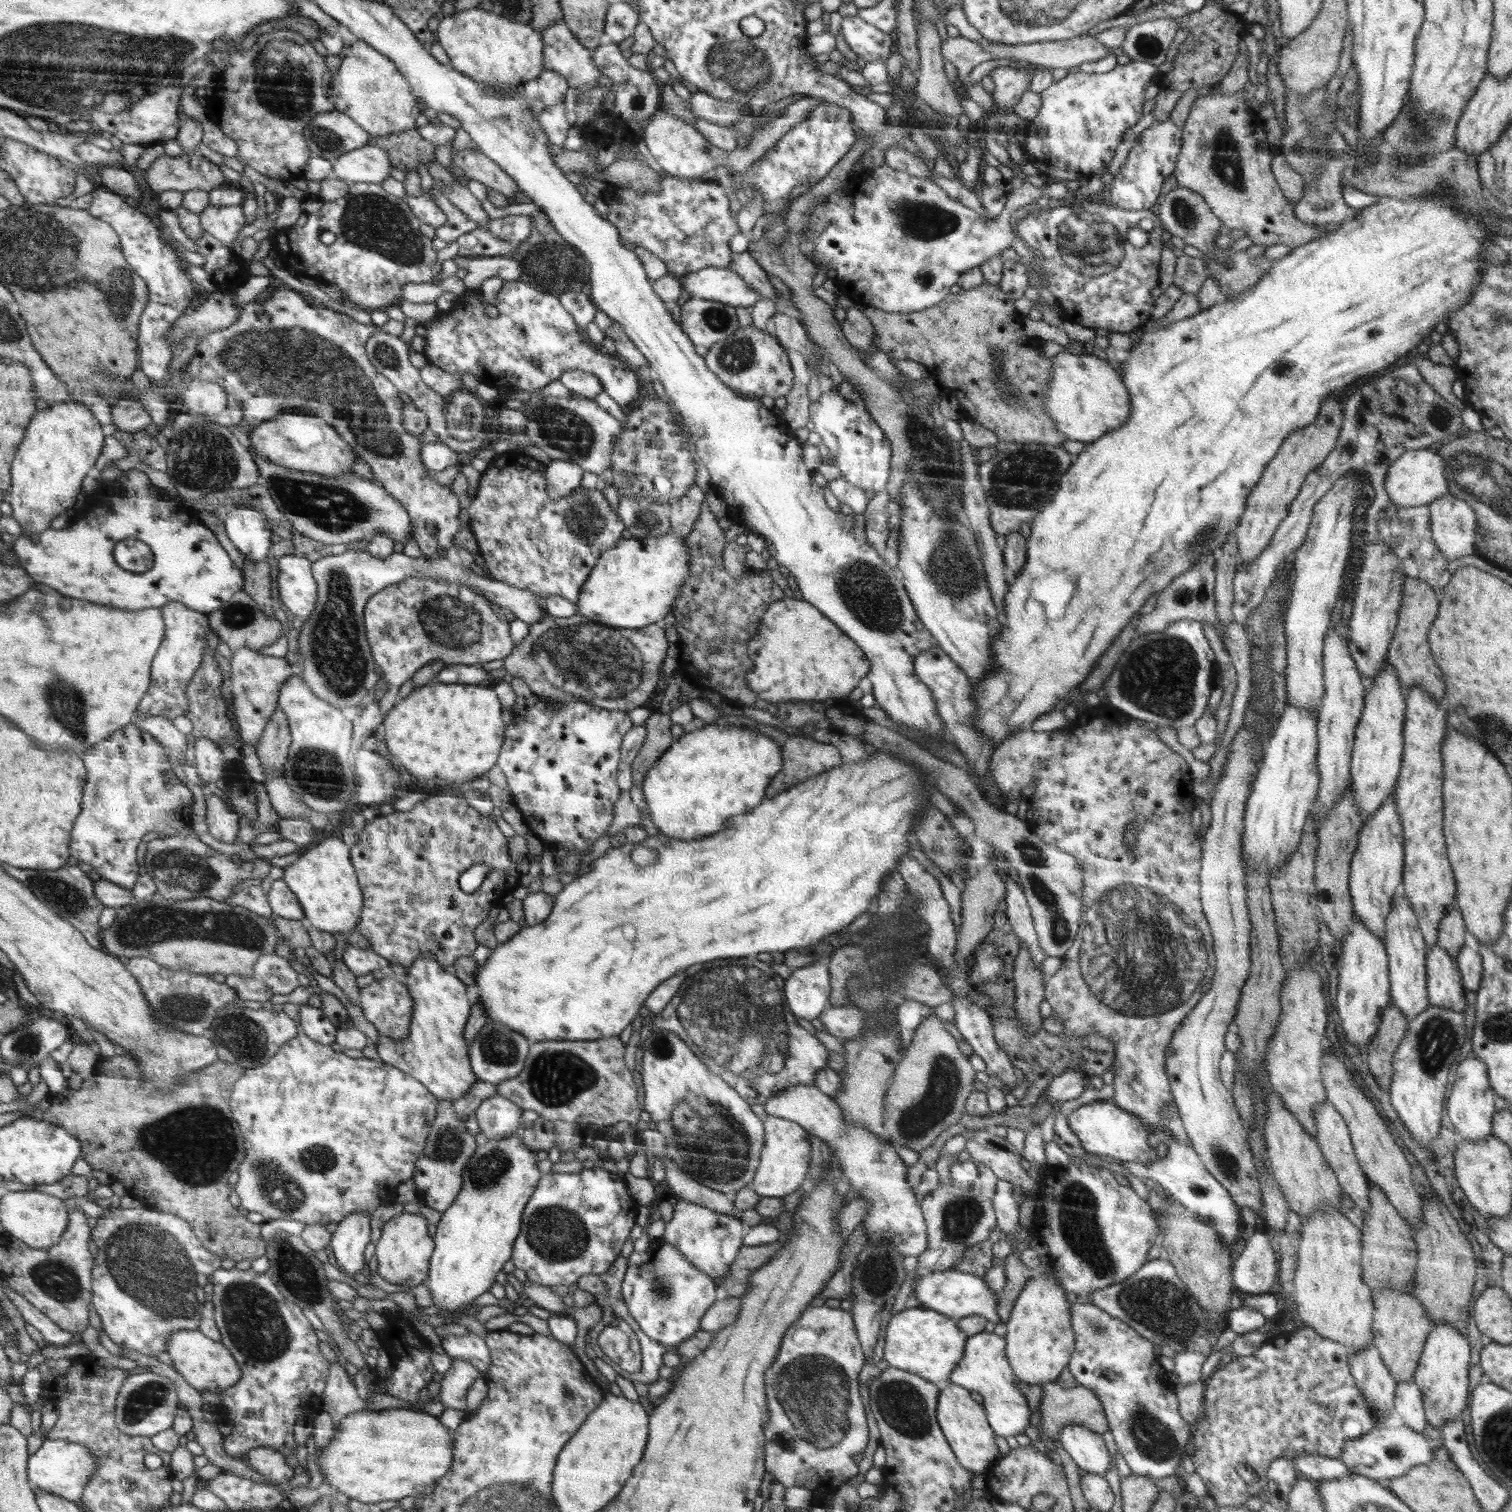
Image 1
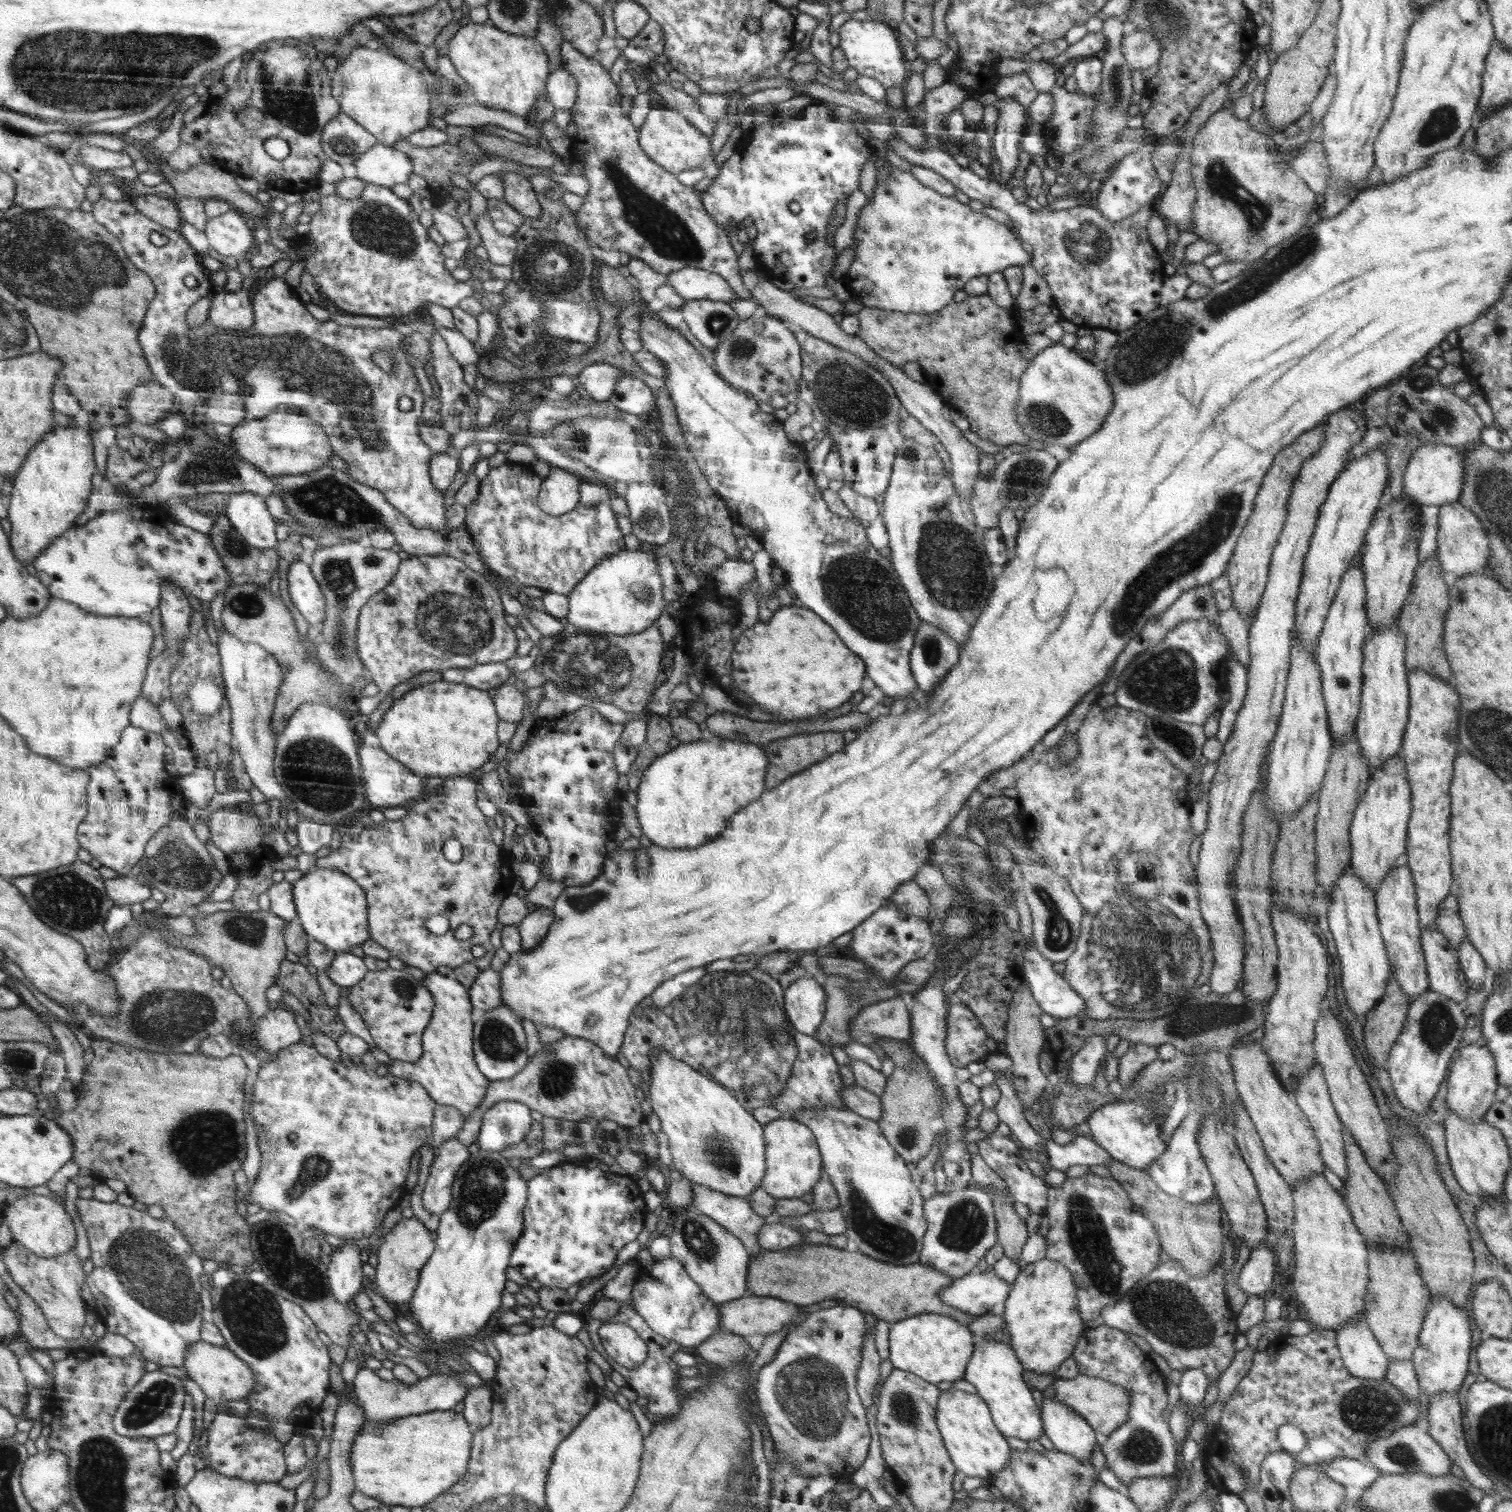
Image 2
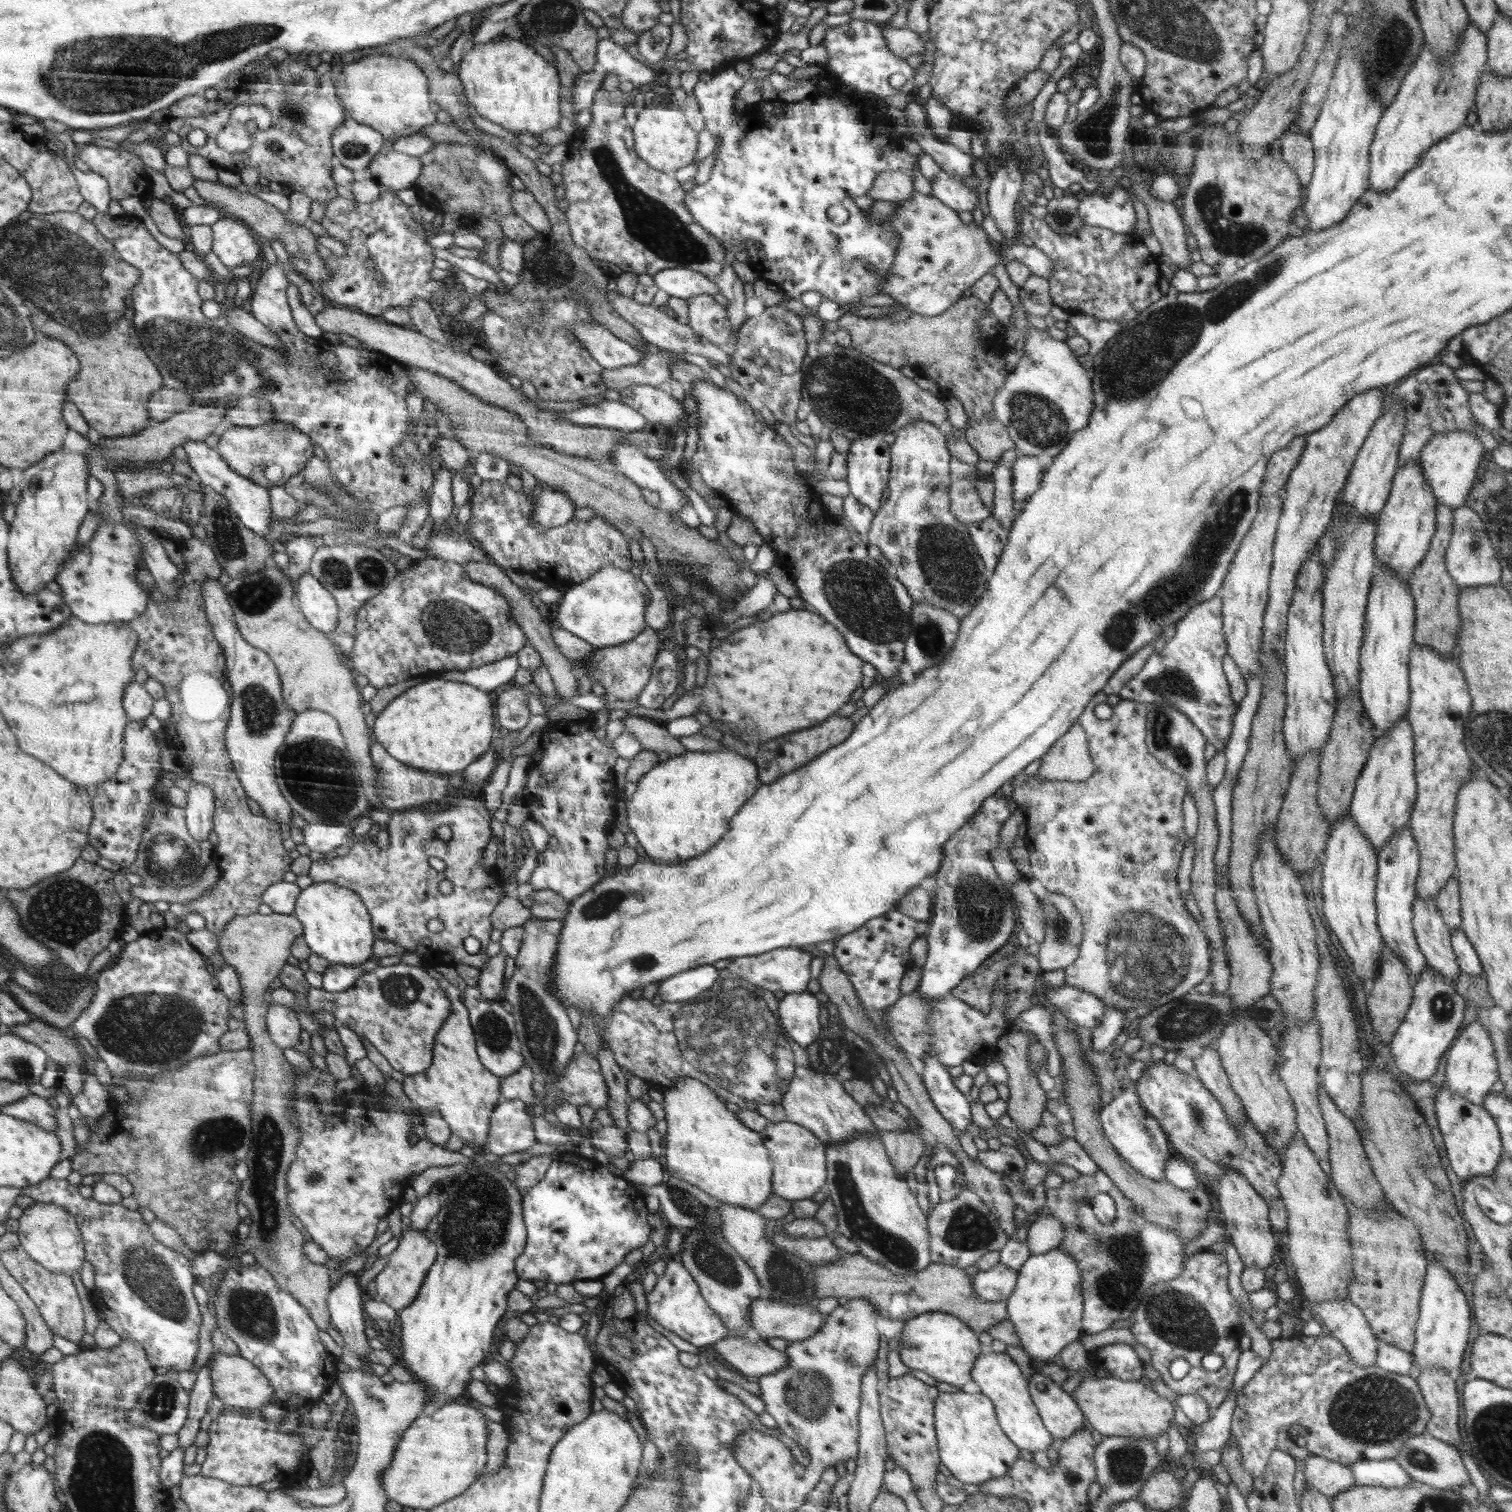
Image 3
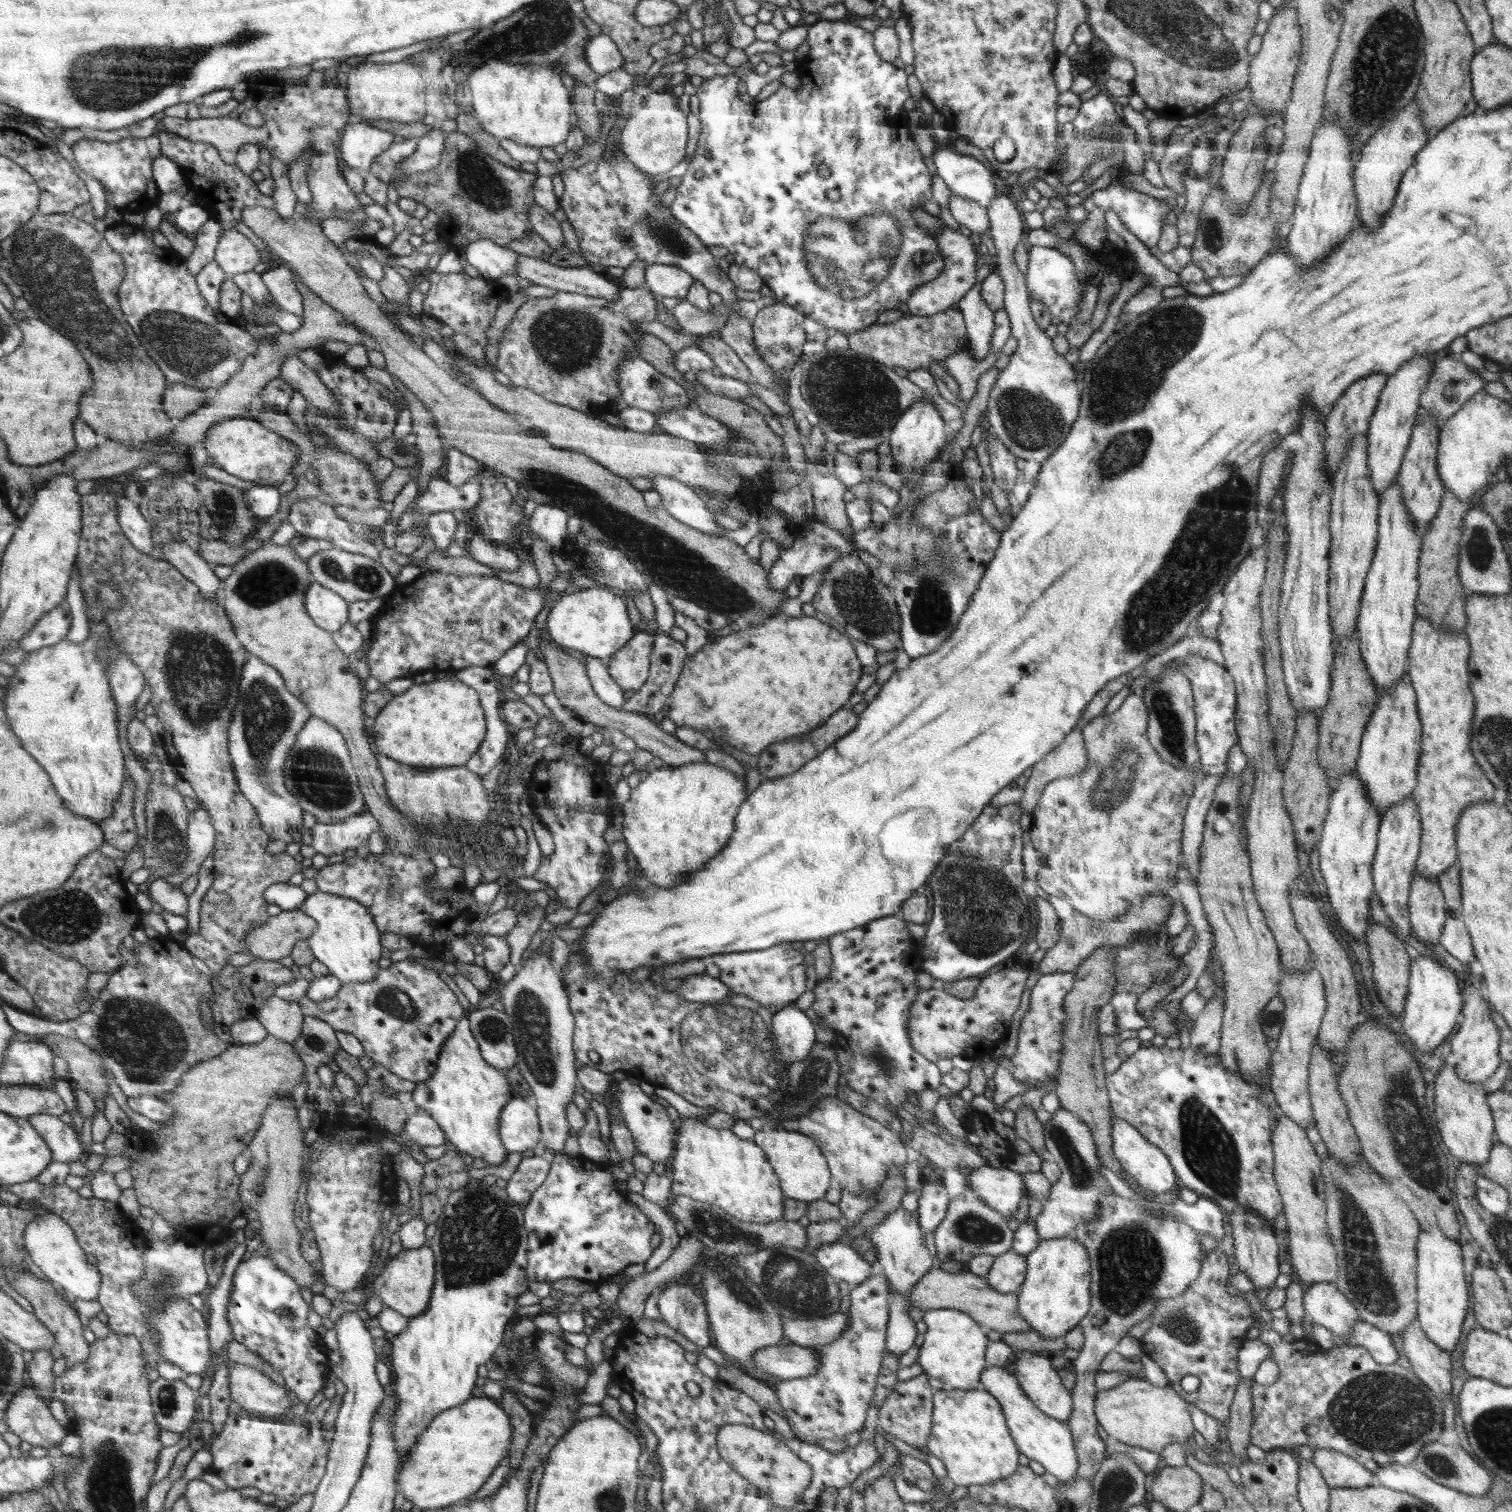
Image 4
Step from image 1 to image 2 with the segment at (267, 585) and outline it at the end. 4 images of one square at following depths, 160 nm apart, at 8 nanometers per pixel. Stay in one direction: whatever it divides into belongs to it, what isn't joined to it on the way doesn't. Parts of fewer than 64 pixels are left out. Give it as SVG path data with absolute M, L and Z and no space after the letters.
M225 511L219 513L214 519L213 529L208 534L211 537L212 544L219 551L219 555L223 559L223 563L227 567L227 571L231 575L231 579L235 584L260 584L263 588L267 588L272 576L277 572L278 553L274 548L254 548L250 546L242 535L233 529L229 518L225 515Z

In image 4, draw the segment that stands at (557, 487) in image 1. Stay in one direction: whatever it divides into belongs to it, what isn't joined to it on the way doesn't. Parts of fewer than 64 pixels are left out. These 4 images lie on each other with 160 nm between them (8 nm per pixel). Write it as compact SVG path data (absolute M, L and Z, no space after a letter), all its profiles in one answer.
M537 505L529 518L529 527L540 540L560 548L569 536L568 519L568 513L557 506Z

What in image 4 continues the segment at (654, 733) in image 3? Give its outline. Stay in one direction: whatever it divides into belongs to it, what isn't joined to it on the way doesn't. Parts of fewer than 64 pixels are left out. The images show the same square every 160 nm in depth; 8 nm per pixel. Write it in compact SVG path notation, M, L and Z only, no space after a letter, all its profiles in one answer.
M545 634L541 635L540 652L544 656L543 663L547 666L550 678L554 682L554 694L556 694L560 705L574 711L584 723L591 722L599 727L608 727L610 730L616 729L626 733L632 740L635 740L638 748L661 758L665 766L684 766L683 764L706 761L704 751L680 742L674 734L668 734L661 729L661 725L657 721L654 722L639 713L616 710L616 708L602 703L602 700L595 694L592 685L590 685L585 666L561 648L558 648L556 644L552 644Z

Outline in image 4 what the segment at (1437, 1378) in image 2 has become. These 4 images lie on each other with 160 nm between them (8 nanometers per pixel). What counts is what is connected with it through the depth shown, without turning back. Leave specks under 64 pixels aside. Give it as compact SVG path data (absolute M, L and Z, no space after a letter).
M1420 1227L1416 1244L1417 1319L1424 1334L1450 1353L1461 1339L1462 1323L1468 1310L1468 1284L1464 1279L1463 1257L1458 1241L1450 1240L1437 1228Z

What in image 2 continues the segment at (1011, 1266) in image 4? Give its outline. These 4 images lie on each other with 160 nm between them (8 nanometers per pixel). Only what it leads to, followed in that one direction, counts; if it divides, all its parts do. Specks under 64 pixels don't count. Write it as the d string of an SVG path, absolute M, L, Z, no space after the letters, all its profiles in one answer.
M982 1266L955 1278L955 1282L943 1288L939 1296L942 1296L944 1304L950 1304L962 1312L978 1316L988 1313L1002 1315L1011 1294L1011 1285L996 1276L990 1268Z

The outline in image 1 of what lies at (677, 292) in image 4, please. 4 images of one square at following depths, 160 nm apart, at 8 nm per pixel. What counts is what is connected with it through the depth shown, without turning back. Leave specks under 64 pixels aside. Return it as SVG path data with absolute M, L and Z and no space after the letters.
M706 267L679 278L686 290L682 301L702 298L732 307L750 308L759 301L759 293L739 273L728 268Z

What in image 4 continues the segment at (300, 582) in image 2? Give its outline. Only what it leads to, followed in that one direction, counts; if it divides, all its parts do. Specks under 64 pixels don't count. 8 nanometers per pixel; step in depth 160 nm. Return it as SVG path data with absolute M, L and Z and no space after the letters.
M314 581L312 592L308 592L308 612L312 612L312 620L320 628L328 628L327 632L336 632L348 621L347 600L332 592L332 589Z

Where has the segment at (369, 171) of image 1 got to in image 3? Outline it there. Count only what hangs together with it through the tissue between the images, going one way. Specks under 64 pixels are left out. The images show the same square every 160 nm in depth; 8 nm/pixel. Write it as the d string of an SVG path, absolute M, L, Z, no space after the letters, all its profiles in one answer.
M391 149L387 154L378 154L368 170L372 180L398 192L412 188L422 172L422 161Z

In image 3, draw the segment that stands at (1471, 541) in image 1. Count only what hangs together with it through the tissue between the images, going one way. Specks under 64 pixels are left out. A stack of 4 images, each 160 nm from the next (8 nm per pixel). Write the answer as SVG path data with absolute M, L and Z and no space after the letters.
M1465 504L1453 510L1452 534L1444 558L1449 575L1461 587L1496 585L1501 579L1501 566L1496 549L1489 539L1487 528L1472 508Z

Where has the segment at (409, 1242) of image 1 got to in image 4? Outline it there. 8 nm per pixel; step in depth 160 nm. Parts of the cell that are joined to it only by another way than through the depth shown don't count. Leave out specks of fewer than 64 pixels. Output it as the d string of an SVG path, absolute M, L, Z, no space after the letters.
M427 1246L416 1250L405 1249L404 1252L389 1260L386 1268L377 1272L377 1278L373 1282L374 1292L378 1294L384 1306L392 1307L392 1310L408 1318L422 1315L430 1307L435 1274L434 1250Z

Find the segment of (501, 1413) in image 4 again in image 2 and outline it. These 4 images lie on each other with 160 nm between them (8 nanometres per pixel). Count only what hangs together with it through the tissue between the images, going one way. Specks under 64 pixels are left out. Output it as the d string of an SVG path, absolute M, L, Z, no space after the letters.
M454 1408L410 1415L383 1425L364 1422L350 1447L355 1489L383 1504L423 1507L466 1476L473 1440L474 1429Z

